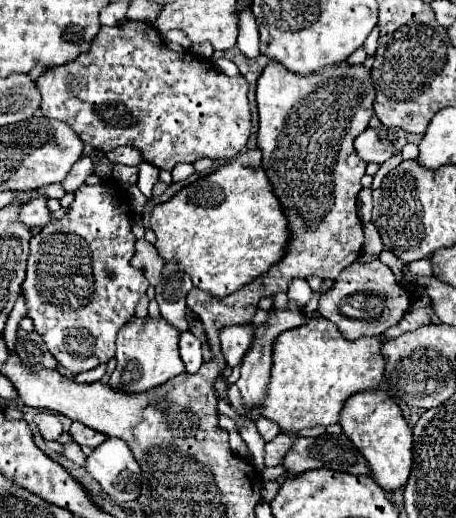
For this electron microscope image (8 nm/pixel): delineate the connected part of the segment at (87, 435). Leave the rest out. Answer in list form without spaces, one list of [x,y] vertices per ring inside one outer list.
[[[77,421],[71,423],[71,429],[69,429],[71,437],[79,443],[79,445],[87,445],[87,447],[99,447],[107,437],[103,433],[97,433],[95,429],[89,429],[87,425],[81,425]]]

